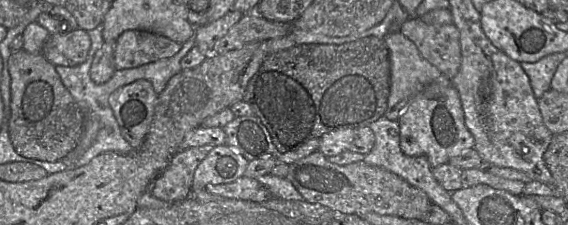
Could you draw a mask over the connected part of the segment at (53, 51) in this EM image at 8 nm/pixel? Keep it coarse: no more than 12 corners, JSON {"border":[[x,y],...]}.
{"border":[[88,32],[50,35],[42,54],[54,66],[87,59]]}

